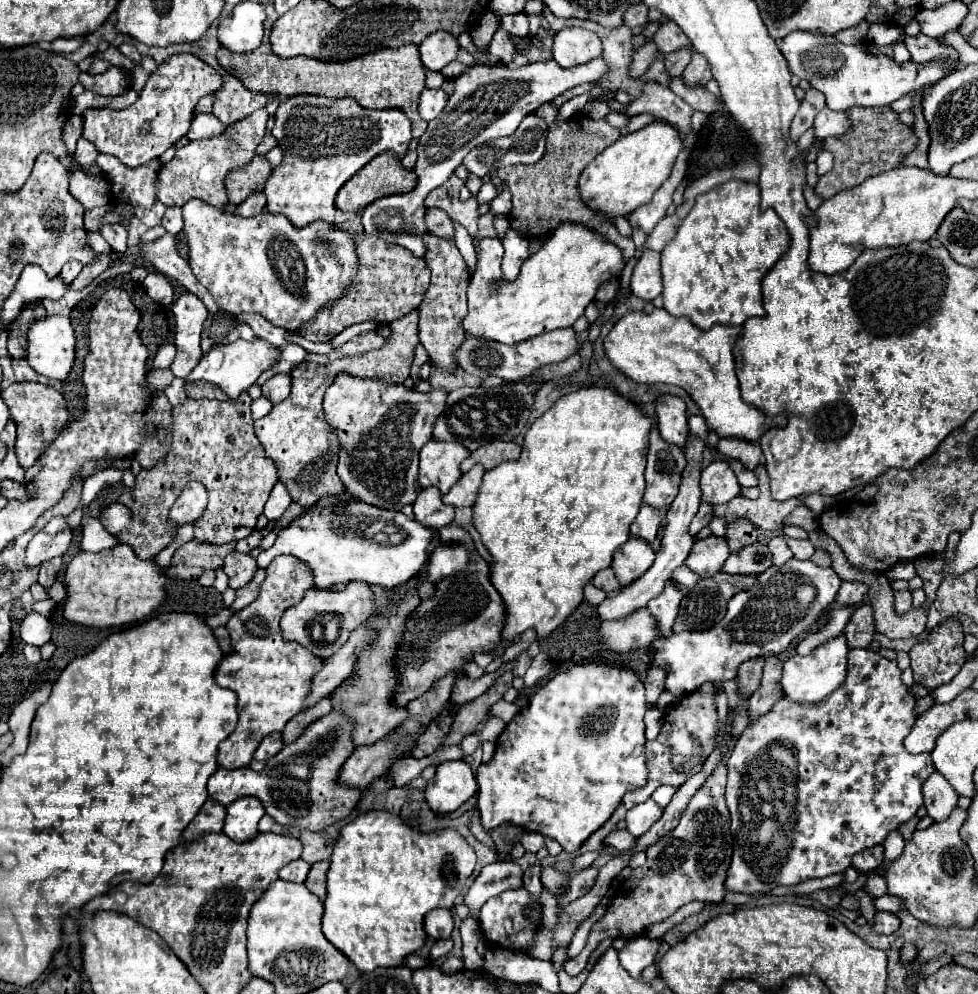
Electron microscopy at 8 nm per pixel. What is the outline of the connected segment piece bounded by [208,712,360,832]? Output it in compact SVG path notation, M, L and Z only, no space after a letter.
M330 712L308 726L296 742L284 746L276 756L272 756L264 770L254 772L252 768L218 768L208 780L208 794L222 806L228 806L244 796L254 796L262 802L266 814L278 824L298 826L310 832L324 832L330 824L346 818L360 798L360 792L344 788L336 782L338 770L354 750L350 732L352 724L346 720L346 716L342 712Z

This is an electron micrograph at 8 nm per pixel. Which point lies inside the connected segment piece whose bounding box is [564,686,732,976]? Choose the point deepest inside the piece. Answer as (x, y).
(690, 863)

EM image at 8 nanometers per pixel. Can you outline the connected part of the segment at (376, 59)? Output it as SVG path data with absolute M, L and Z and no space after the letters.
M268 36L262 40L262 46L250 54L236 56L226 48L220 48L218 64L232 76L236 76L248 90L274 94L280 98L292 98L298 94L314 94L314 96L328 96L328 98L354 98L362 108L384 110L384 108L398 108L406 112L412 120L412 134L420 138L426 130L426 122L416 114L418 98L424 90L424 66L420 64L420 52L416 46L400 46L396 50L384 48L374 54L360 56L356 60L340 62L340 64L324 64L322 60L308 60L308 56L296 56L288 60L280 60L272 56L268 48Z

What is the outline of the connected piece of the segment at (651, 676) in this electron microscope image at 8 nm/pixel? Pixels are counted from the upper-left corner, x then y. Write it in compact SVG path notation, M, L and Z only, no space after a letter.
M650 668L644 680L644 686L646 686L646 704L648 706L656 704L658 696L664 692L664 670Z

